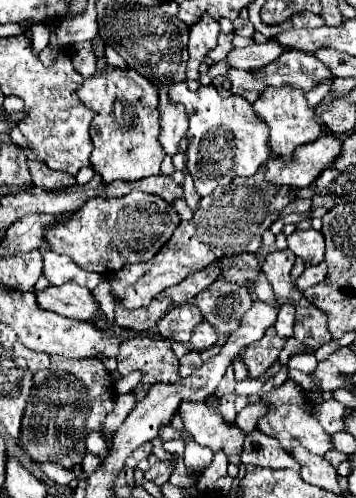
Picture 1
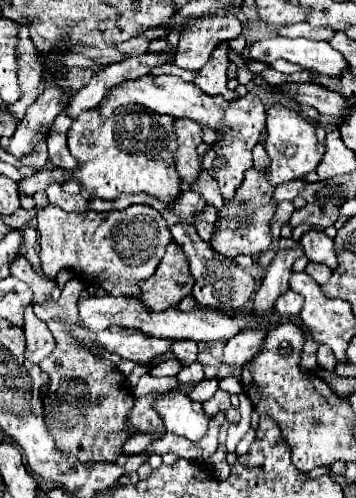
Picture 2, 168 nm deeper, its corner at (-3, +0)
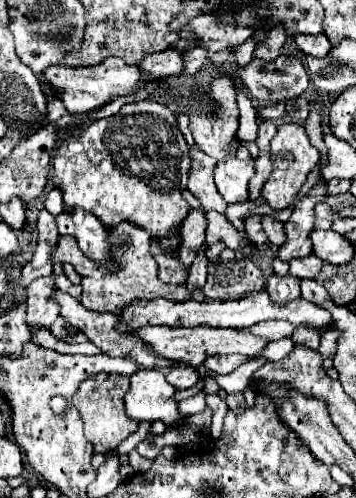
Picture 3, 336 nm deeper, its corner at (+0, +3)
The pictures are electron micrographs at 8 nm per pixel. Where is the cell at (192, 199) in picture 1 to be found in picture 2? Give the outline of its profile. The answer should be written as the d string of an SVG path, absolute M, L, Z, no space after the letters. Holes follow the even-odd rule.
M207 204L205 210L196 215L195 228L199 236L206 242L210 239L207 237L211 237L215 233L217 229L217 210L211 204Z

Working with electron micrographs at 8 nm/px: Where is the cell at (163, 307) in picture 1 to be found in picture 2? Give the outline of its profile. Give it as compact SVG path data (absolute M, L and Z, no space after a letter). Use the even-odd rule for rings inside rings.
M169 244L157 272L149 280L141 280L141 294L137 298L149 312L163 312L177 306L193 290L193 276L189 274L187 258L177 252L177 244Z

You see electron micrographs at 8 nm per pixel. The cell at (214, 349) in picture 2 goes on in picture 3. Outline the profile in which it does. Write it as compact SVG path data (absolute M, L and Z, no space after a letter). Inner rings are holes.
M228 355L228 357L212 357L204 363L204 367L214 373L232 373L242 363L244 363L242 355Z

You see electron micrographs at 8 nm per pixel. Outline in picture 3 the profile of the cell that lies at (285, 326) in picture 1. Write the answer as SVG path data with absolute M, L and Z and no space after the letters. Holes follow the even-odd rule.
M270 275L266 281L266 291L270 299L274 299L278 305L298 299L300 297L300 279L292 275Z

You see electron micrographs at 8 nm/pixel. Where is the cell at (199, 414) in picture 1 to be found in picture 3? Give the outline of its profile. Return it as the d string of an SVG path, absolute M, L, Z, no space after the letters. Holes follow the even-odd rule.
M140 369L130 375L130 389L124 397L126 415L134 421L160 419L172 427L182 419L172 399L174 393L174 385L170 385L160 371Z

